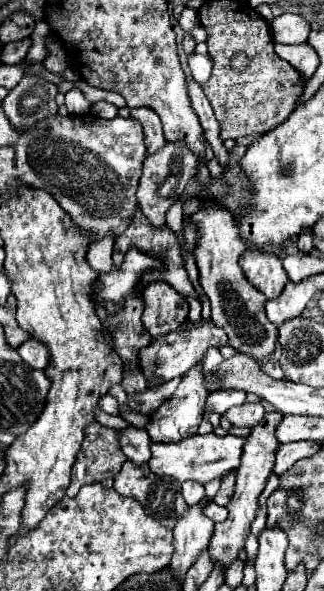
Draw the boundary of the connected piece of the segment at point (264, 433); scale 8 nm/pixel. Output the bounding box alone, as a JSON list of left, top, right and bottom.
[208,412,282,570]

